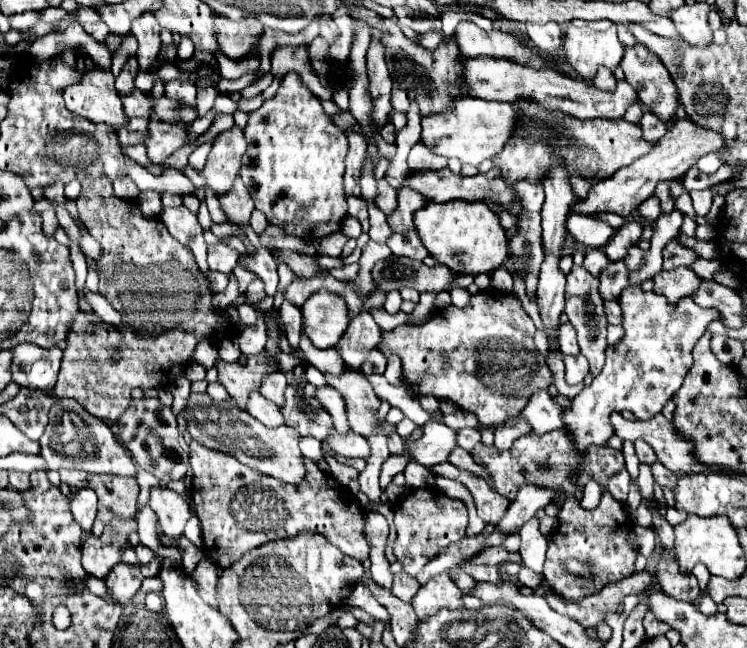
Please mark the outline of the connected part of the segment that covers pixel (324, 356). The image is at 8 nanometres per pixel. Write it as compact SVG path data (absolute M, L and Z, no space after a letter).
M301 336L301 344L299 344L305 360L315 366L317 370L321 370L323 374L341 374L345 362L341 360L341 356L337 354L335 348L327 348L327 350L317 350L311 340L307 340L307 336Z

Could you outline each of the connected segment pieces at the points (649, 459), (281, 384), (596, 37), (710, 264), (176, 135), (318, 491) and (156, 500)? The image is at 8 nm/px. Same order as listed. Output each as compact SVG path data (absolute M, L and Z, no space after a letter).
M637 440L637 442L635 442L635 450L637 450L637 456L639 456L639 460L641 460L641 462L653 464L653 462L657 460L657 456L655 456L653 448L651 448L649 444L645 444L643 440Z
M273 372L271 376L263 376L263 384L259 388L261 396L265 396L267 400L283 406L285 404L285 398L283 398L283 392L287 388L287 378L283 372Z
M571 26L563 36L563 50L569 66L583 80L591 82L599 66L609 70L619 66L625 46L619 42L615 26L607 32L583 32Z
M695 260L691 266L689 266L701 280L713 280L713 274L717 272L717 270L721 270L723 268L723 264L721 264L721 260Z
M153 116L151 124L147 126L147 132L149 136L145 140L145 148L147 148L147 158L153 164L159 164L177 148L187 146L187 130L183 122L177 122L177 124L159 122Z
M191 442L189 448L193 468L191 498L201 522L203 552L217 566L229 568L257 544L297 536L301 530L323 534L351 558L361 562L369 558L369 544L363 536L363 508L345 486L321 472L313 460L307 460L307 480L303 484L283 484L241 464L233 456L207 450L197 442Z
M161 486L151 488L151 510L159 516L161 530L169 538L181 536L185 522L191 518L187 492L177 494L177 492L161 488Z

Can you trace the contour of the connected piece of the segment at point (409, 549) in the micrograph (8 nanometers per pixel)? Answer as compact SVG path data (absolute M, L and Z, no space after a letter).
M411 490L395 508L395 526L397 540L393 544L393 554L403 564L403 570L415 576L427 564L427 560L439 552L439 548L465 538L467 508L463 500L449 498L439 490Z

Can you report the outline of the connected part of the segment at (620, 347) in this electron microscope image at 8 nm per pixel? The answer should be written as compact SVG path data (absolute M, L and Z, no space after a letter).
M641 286L623 290L619 304L623 308L623 340L617 346L607 348L607 360L599 376L595 376L563 412L563 424L573 438L577 452L585 452L589 446L607 444L613 436L609 420L613 412L629 410L637 420L651 420L659 414L665 402L679 390L693 364L691 352L695 340L699 340L709 322L719 318L717 310L697 306L691 296L671 304L665 296L643 292Z

